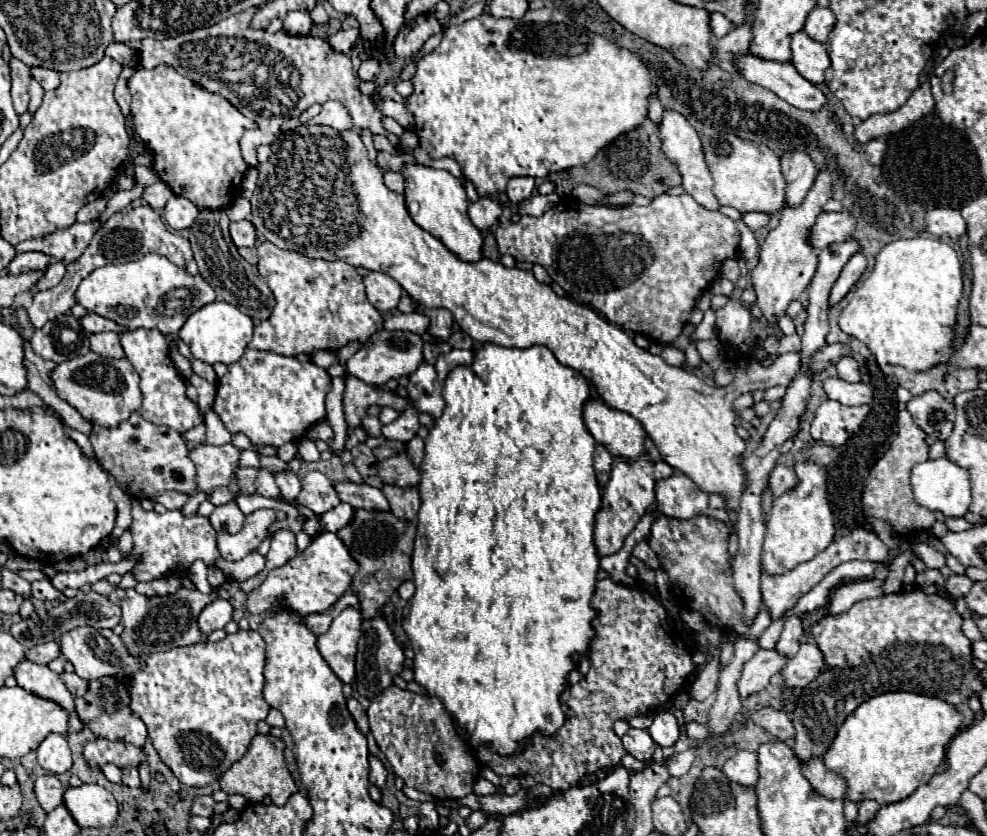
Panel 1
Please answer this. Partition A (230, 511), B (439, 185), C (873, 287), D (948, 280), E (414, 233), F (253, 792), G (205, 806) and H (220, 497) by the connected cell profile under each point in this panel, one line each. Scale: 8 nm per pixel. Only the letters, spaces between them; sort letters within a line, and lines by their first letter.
A
B
C D
E
F
G
H

